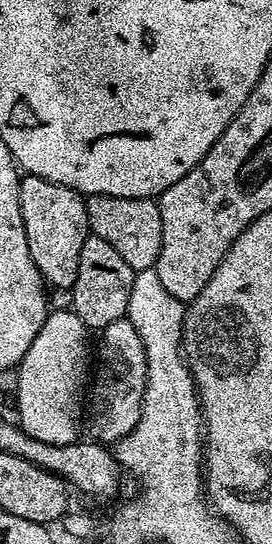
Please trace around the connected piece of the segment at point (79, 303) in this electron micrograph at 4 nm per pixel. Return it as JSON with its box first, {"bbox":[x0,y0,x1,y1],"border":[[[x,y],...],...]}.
{"bbox":[72,234,134,329],"border":[[[90,234],[84,241],[84,249],[80,249],[80,269],[76,273],[76,281],[72,288],[74,303],[72,309],[84,321],[87,329],[101,329],[112,325],[112,321],[123,318],[128,309],[128,297],[132,297],[132,281],[134,271],[108,245],[108,241],[100,241],[100,237]]]}

